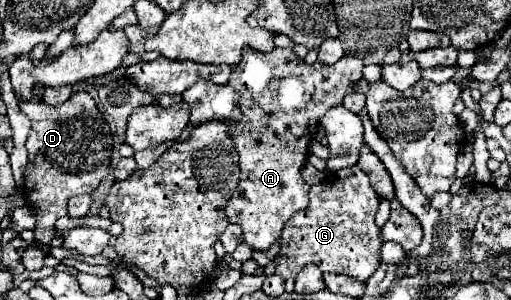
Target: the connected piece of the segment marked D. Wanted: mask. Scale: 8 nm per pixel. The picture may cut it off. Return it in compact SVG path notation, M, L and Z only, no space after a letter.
M79 90L75 94L71 94L71 98L59 106L49 106L45 100L39 100L35 94L31 96L31 100L19 100L21 110L25 110L25 114L31 120L31 134L29 134L29 142L27 142L27 150L29 150L29 168L27 174L25 172L25 200L31 208L31 212L37 218L35 224L35 242L37 244L49 244L53 238L63 236L57 228L55 222L57 218L67 214L67 202L71 196L75 194L89 194L93 192L99 182L109 174L111 170L111 150L113 150L113 136L109 130L107 120L101 116L101 112L97 110L95 100L91 98L91 94Z

